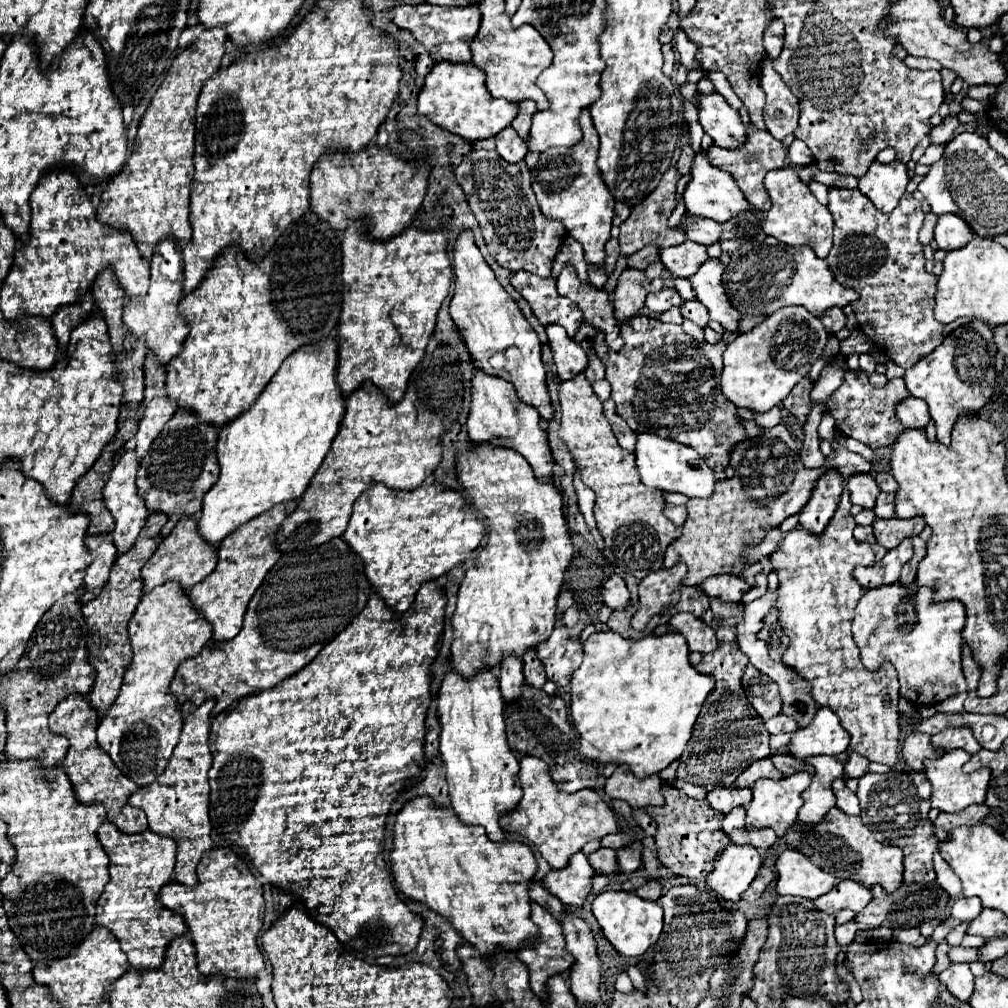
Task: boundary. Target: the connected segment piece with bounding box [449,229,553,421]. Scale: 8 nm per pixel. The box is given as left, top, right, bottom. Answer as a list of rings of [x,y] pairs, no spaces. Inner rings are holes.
[[[465,229],[459,233],[453,245],[453,271],[455,271],[455,293],[451,299],[451,319],[463,329],[465,343],[483,371],[497,375],[505,381],[511,381],[517,389],[517,395],[529,405],[533,405],[539,415],[549,421],[553,417],[551,399],[545,383],[545,367],[541,361],[541,343],[537,333],[525,319],[523,311],[513,297],[499,285],[493,269],[485,263],[479,253],[473,231]]]

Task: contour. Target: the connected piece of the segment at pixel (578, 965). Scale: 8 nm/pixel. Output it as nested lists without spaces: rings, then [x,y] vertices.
[[[563,911],[559,925],[567,941],[567,951],[575,957],[575,963],[567,975],[571,993],[577,997],[581,1007],[585,1003],[599,1003],[599,957],[597,943],[593,939],[589,925],[573,911]]]

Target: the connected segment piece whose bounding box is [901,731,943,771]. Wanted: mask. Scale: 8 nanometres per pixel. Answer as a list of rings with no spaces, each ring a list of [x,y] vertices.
[[[913,731],[905,741],[903,741],[903,759],[913,771],[923,771],[923,761],[925,759],[937,759],[937,755],[943,755],[941,747],[931,745],[931,735],[927,733],[917,733]]]

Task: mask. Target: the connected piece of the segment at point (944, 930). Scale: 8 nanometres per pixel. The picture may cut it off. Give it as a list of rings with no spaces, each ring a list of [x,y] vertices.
[[[947,919],[947,921],[943,921],[939,927],[935,927],[935,931],[933,931],[933,935],[931,935],[931,939],[935,941],[935,943],[943,943],[945,941],[945,937],[957,927],[959,923],[955,921],[955,919]]]

